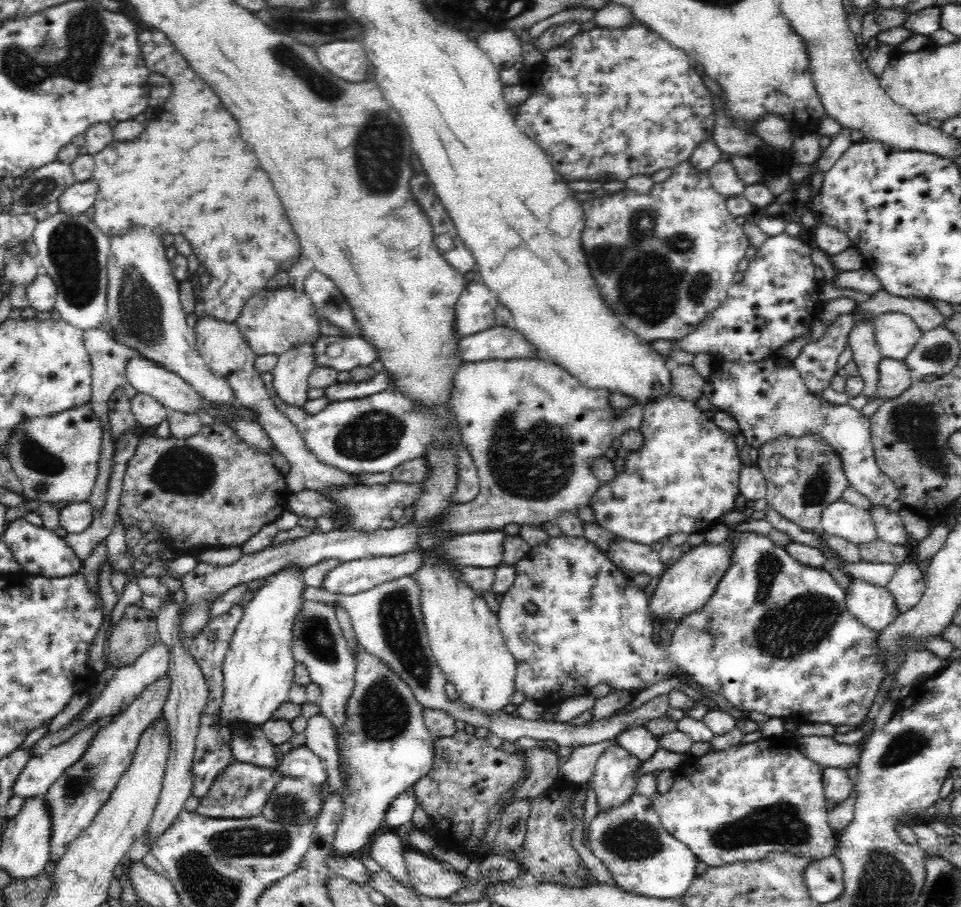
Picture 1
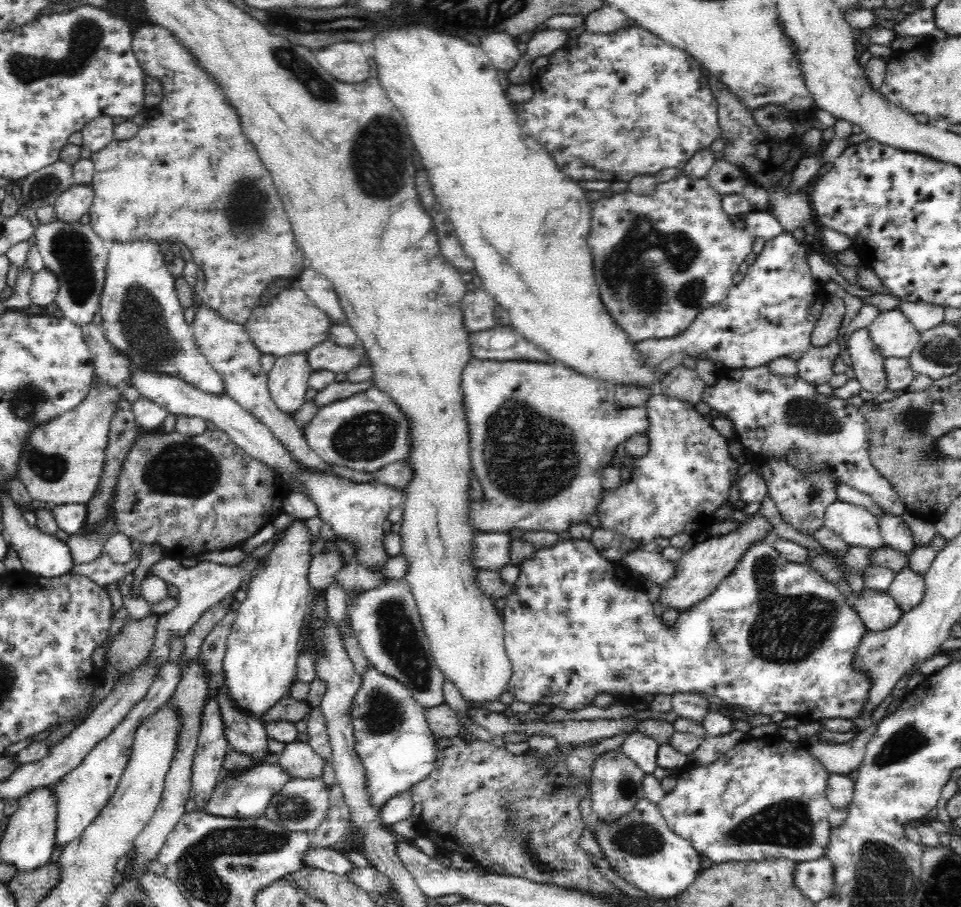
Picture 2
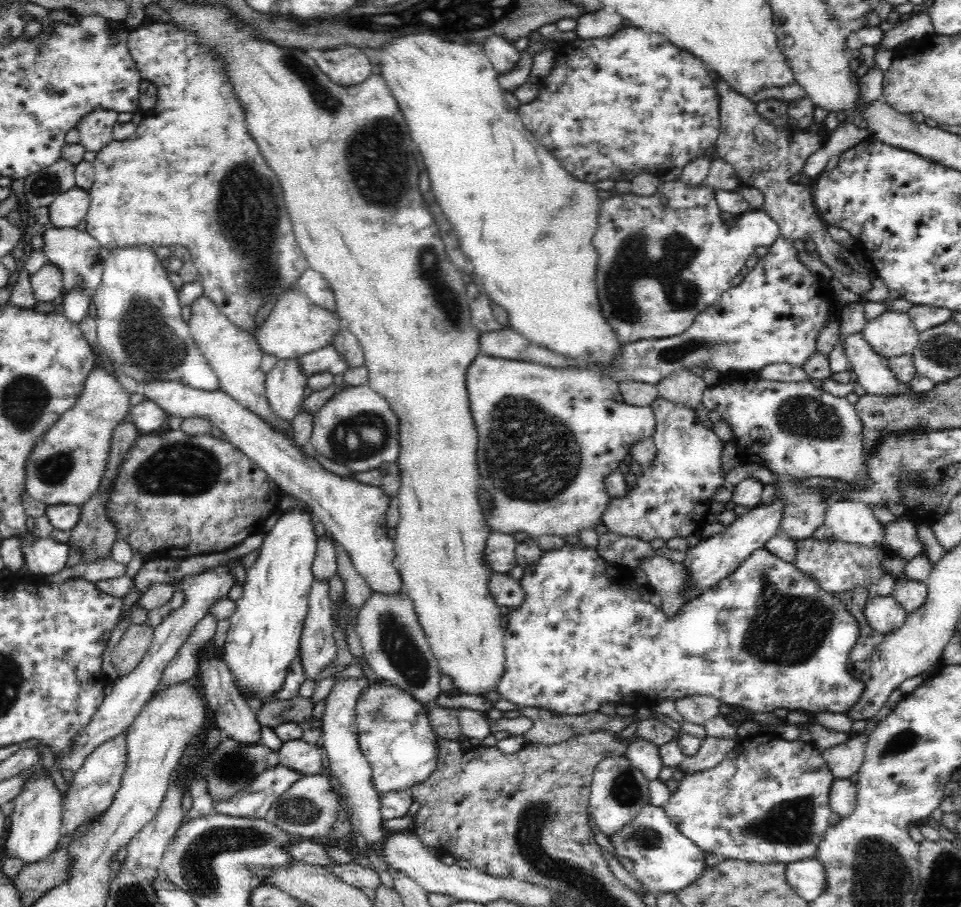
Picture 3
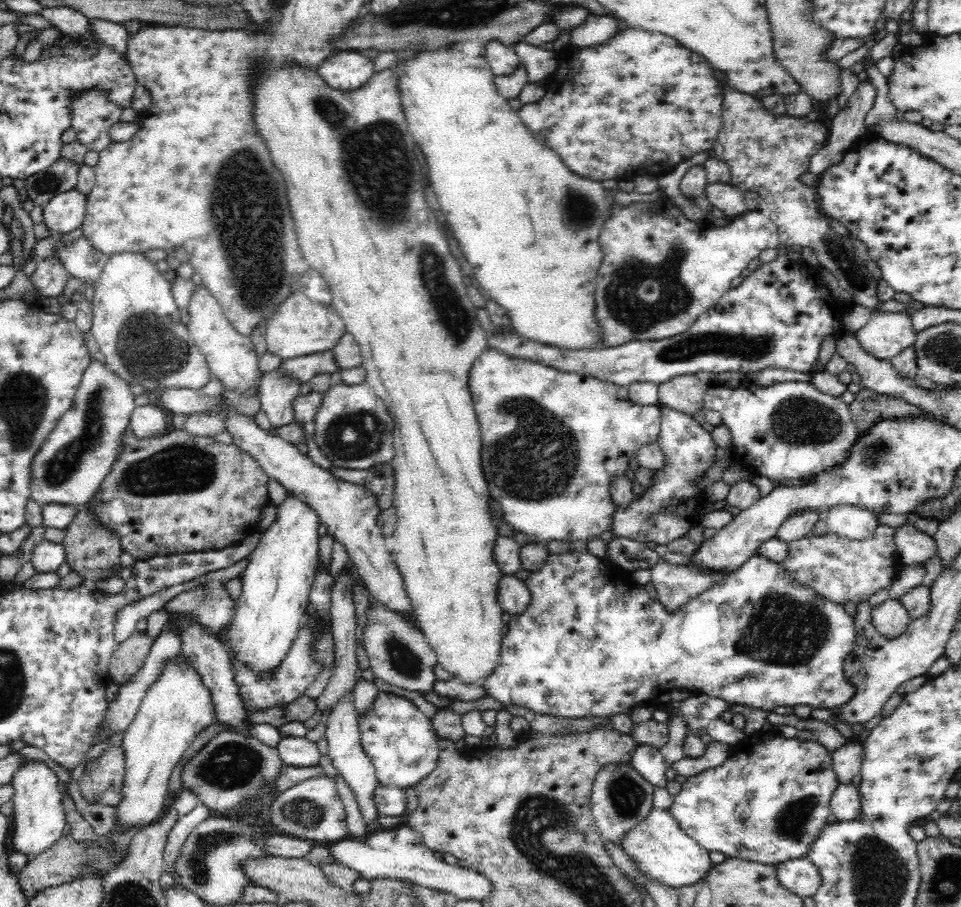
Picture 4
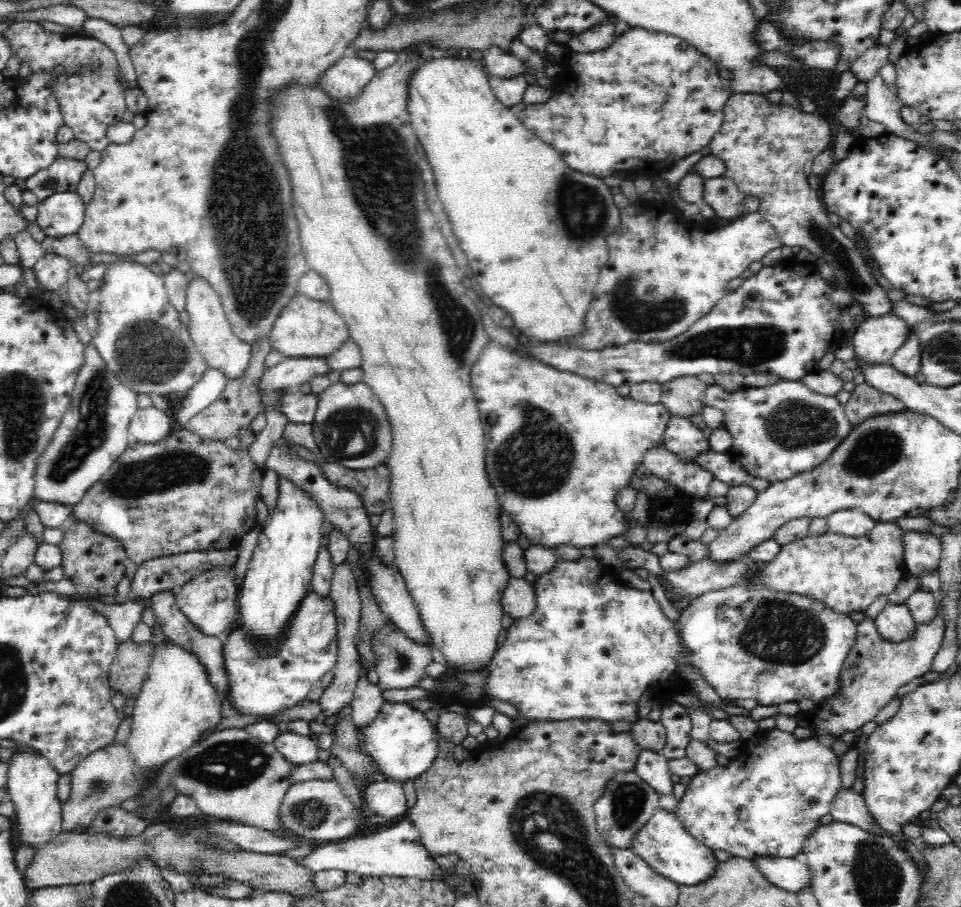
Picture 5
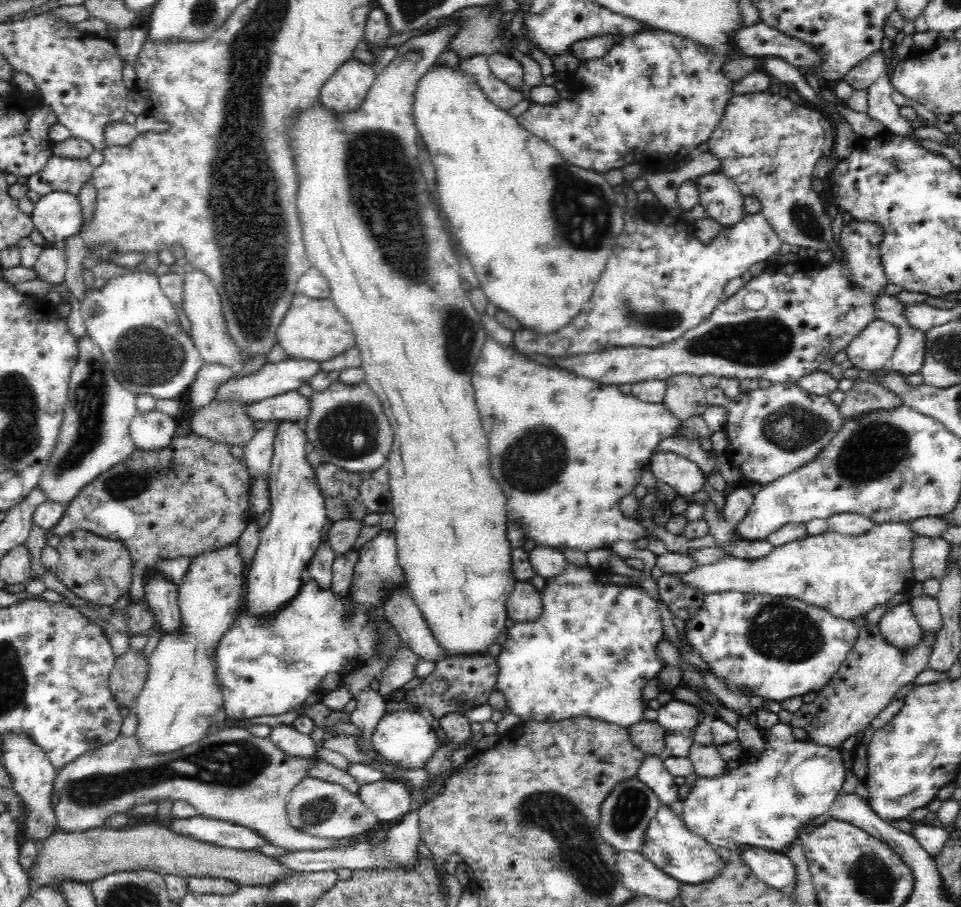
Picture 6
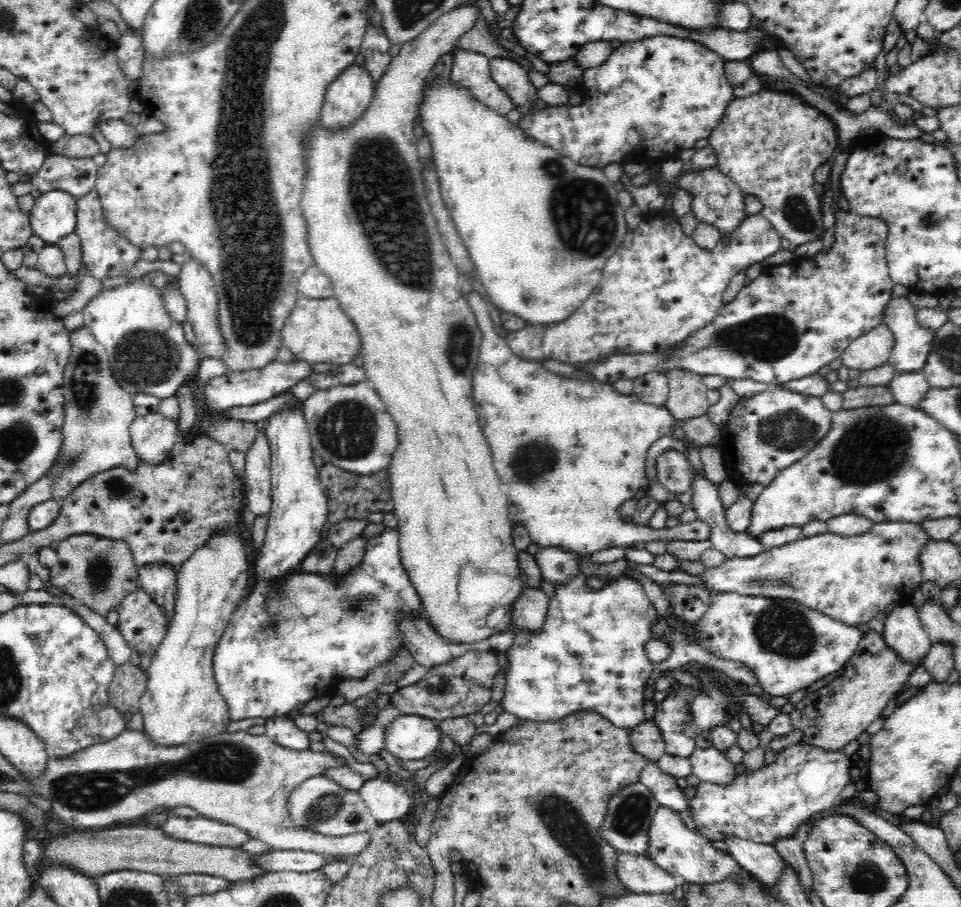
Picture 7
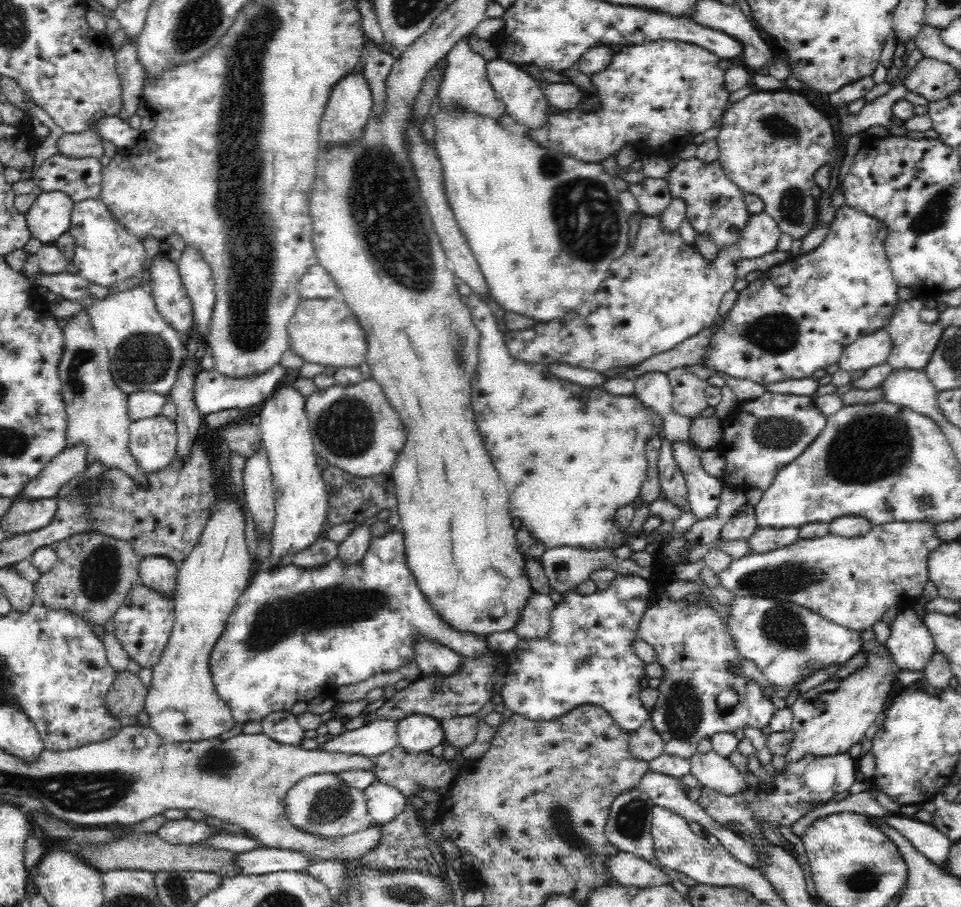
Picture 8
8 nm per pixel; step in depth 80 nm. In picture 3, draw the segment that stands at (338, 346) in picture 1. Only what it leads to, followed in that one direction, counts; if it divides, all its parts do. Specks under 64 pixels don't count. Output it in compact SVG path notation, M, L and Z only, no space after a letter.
M333 345L298 357L296 361L298 361L300 369L304 371L306 378L321 372L330 372L334 375L342 374L347 370L344 359L338 355Z

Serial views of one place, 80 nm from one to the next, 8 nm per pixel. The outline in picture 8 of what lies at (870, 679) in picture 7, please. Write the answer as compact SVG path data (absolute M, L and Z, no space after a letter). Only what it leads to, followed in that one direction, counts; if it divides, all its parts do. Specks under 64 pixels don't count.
M874 641L867 644L863 650L868 653L868 661L846 677L846 680L842 680L842 682L830 680L830 682L820 684L820 686L801 694L798 700L790 706L793 716L788 730L792 733L792 740L788 742L788 750L784 754L787 764L802 760L805 756L824 758L848 753L854 744L860 743L860 740L864 738L866 730L870 728L876 716L880 712L884 712L888 700L897 687L894 672L898 668L894 665L886 645Z

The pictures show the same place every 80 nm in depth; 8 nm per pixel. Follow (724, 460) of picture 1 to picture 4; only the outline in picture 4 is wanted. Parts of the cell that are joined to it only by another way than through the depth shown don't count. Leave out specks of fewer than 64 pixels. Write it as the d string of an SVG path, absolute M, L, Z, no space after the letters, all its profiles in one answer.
M658 404L662 413L662 424L659 437L656 442L660 445L665 456L665 467L655 474L654 482L651 487L646 488L640 496L635 498L629 507L617 507L613 516L613 534L618 537L629 538L638 542L656 542L656 544L670 544L677 538L686 536L687 530L700 521L695 507L702 506L707 499L700 489L696 489L694 480L700 478L700 474L704 474L708 468L712 466L714 458L717 456L718 450L712 441L709 432L704 430L700 423L692 419L691 415L668 409L664 405Z

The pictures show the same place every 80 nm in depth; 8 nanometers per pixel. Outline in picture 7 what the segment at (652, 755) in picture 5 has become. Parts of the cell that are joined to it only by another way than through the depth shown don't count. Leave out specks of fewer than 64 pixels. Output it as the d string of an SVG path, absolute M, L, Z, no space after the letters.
M648 763L641 772L639 782L652 793L660 807L668 807L678 814L690 812L689 800L682 788L678 786L677 778L664 774L656 767L656 763Z

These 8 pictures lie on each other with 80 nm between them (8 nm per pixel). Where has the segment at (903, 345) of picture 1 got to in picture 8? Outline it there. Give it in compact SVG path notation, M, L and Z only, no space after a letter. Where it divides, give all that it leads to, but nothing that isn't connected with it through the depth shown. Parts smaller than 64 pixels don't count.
M886 329L863 336L855 340L837 361L838 368L842 370L868 370L877 364L886 362L892 349L890 335Z

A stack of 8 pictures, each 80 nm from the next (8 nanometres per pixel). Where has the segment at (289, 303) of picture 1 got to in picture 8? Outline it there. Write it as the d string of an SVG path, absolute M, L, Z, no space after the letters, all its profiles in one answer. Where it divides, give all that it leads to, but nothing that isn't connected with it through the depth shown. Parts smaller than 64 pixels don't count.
M335 296L324 300L301 299L287 329L291 343L290 350L302 356L305 362L322 364L325 367L359 368L360 364L367 360L366 333L349 304L341 297Z

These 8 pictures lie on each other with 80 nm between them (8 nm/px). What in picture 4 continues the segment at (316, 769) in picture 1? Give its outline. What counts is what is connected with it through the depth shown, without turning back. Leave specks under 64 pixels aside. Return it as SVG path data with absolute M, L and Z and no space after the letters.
M284 736L276 744L280 758L290 766L316 766L320 762L323 746L306 737Z

